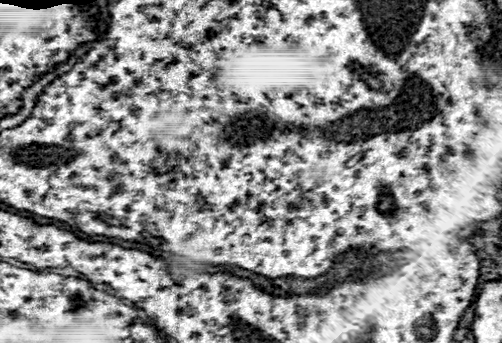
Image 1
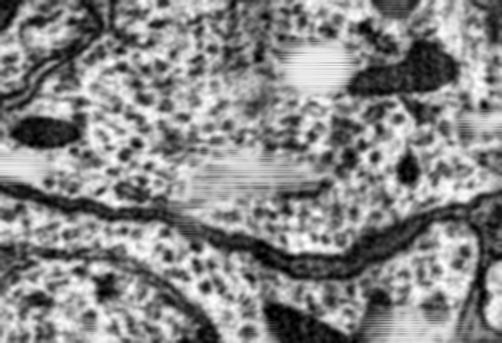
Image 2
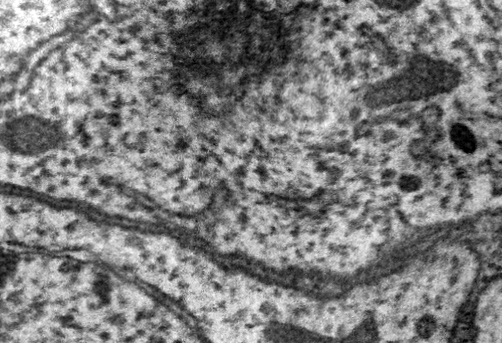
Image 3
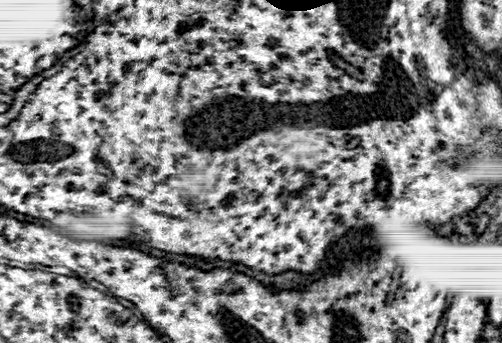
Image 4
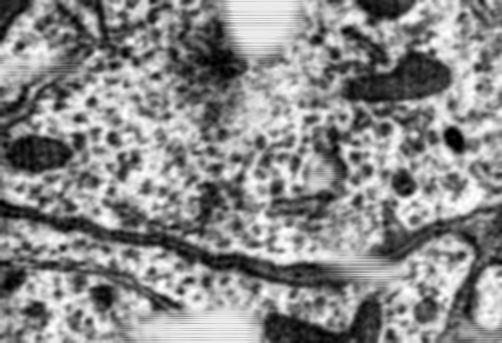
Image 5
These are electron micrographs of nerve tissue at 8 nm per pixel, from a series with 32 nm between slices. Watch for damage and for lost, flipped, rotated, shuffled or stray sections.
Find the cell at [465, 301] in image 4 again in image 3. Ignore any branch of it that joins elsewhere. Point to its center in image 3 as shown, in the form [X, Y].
[490, 319]

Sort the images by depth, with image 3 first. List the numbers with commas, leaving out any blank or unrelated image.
3, 5, 2, 1, 4

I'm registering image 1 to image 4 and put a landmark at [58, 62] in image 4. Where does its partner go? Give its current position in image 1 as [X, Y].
[73, 57]

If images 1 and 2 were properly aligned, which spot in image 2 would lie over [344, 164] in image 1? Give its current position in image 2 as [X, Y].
[365, 118]

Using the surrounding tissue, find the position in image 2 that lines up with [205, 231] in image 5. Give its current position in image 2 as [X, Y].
[208, 208]

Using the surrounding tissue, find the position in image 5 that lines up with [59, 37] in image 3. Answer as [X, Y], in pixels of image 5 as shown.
[54, 72]

